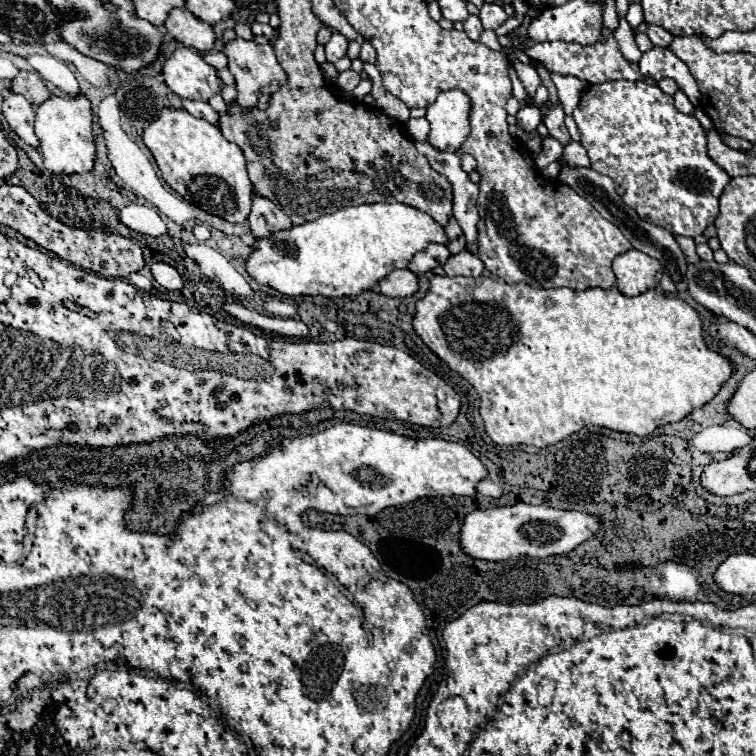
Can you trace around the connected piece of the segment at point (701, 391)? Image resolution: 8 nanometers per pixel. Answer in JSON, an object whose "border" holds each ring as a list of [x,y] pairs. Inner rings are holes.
{"border":[[[434,276],[430,280],[428,294],[422,300],[418,300],[418,304],[416,304],[414,330],[436,356],[440,356],[452,370],[462,374],[476,388],[476,392],[482,396],[480,414],[482,414],[488,436],[496,444],[508,444],[508,446],[510,444],[528,444],[528,446],[544,448],[544,446],[564,440],[568,434],[578,432],[578,428],[582,428],[586,424],[606,426],[616,432],[626,432],[626,434],[636,434],[636,436],[648,436],[650,432],[654,432],[654,428],[680,422],[694,408],[700,408],[706,402],[710,402],[720,392],[722,384],[728,382],[732,372],[736,370],[736,364],[728,356],[722,356],[720,352],[710,350],[710,346],[706,344],[704,334],[702,334],[704,330],[702,330],[700,314],[682,298],[662,294],[656,290],[648,290],[640,296],[628,298],[618,288],[610,288],[610,290],[590,288],[584,292],[570,290],[570,288],[544,290],[544,288],[532,288],[524,282],[506,284],[500,278],[494,280],[488,276],[480,276],[480,278]]]}

